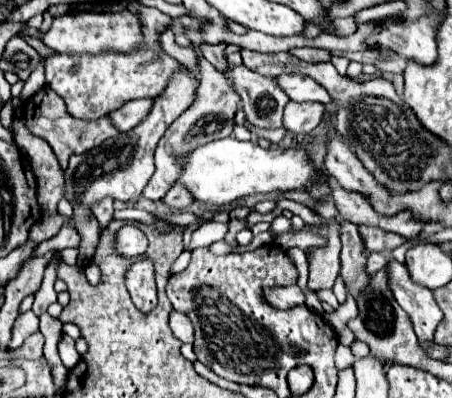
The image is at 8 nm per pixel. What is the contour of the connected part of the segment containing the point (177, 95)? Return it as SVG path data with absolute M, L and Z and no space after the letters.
M167 30L161 36L161 44L163 44L163 50L181 64L181 80L173 80L165 86L165 90L155 98L155 104L149 110L147 118L143 122L139 122L133 130L123 132L119 136L113 136L107 142L103 142L101 146L89 150L85 154L73 156L69 160L69 168L65 172L65 198L71 204L81 202L81 204L91 208L93 202L97 202L105 196L113 196L115 200L123 200L123 202L129 202L135 196L139 196L155 172L153 152L155 152L157 142L161 140L167 126L177 116L181 116L189 108L189 104L193 104L193 100L197 98L199 80L193 72L195 72L199 62L197 62L195 46L187 46L187 48L177 46L171 30Z

